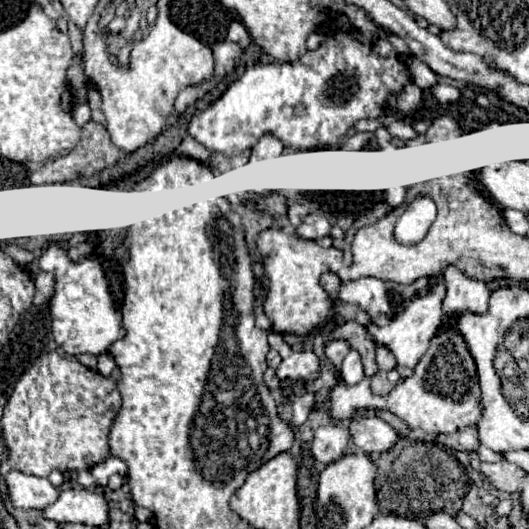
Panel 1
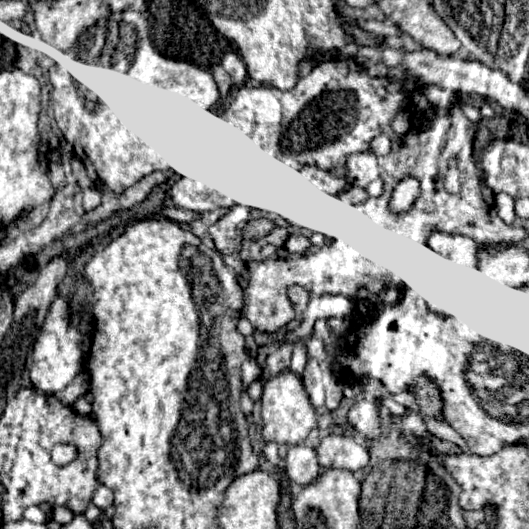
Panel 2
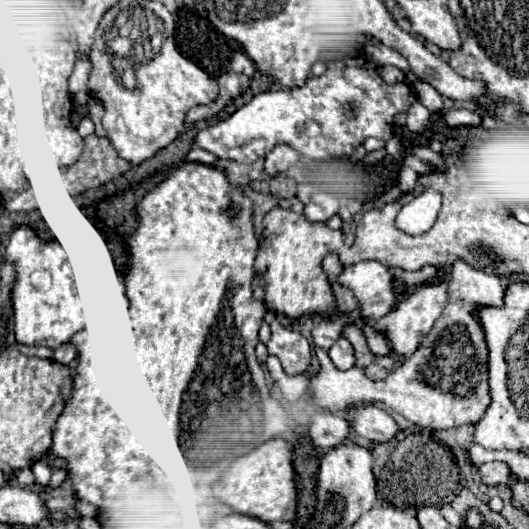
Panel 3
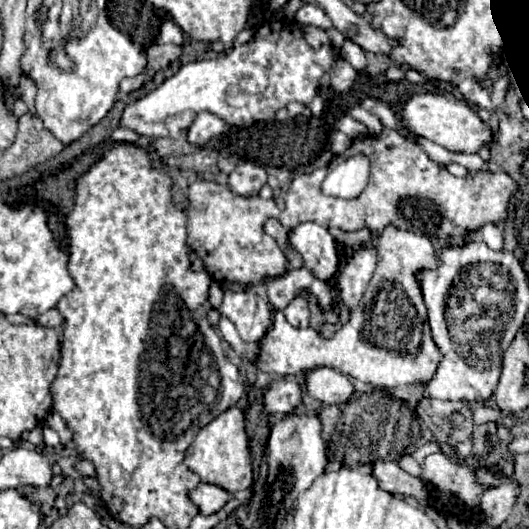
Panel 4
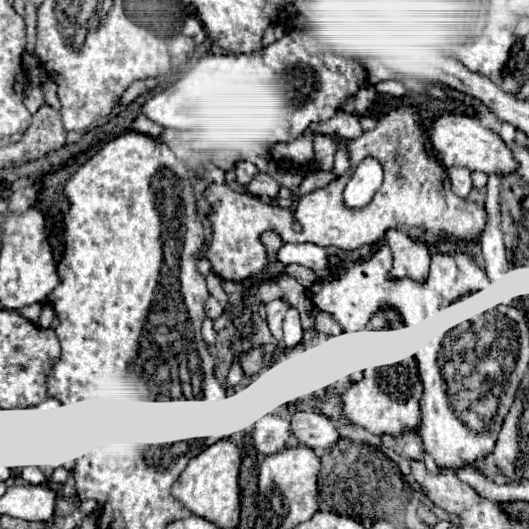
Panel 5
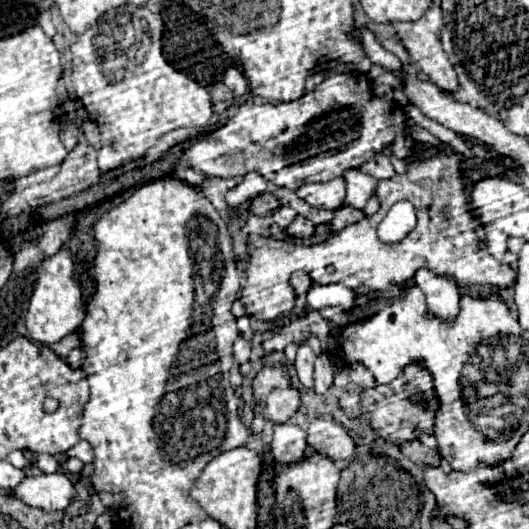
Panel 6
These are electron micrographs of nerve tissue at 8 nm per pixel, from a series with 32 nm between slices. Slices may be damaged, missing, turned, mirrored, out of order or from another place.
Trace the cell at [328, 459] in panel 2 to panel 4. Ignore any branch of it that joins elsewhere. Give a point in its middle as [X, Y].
[325, 384]

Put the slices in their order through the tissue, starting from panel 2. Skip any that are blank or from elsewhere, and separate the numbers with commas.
2, 6, 5, 1, 3, 4

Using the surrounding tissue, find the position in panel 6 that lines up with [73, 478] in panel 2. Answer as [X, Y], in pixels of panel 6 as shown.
[59, 429]

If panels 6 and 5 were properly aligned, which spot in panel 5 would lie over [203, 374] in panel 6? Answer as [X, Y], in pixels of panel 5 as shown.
[175, 337]

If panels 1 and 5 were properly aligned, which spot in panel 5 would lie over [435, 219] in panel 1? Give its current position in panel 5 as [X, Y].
[381, 186]

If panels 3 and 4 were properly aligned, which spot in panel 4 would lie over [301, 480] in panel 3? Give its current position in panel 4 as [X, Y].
[254, 449]

